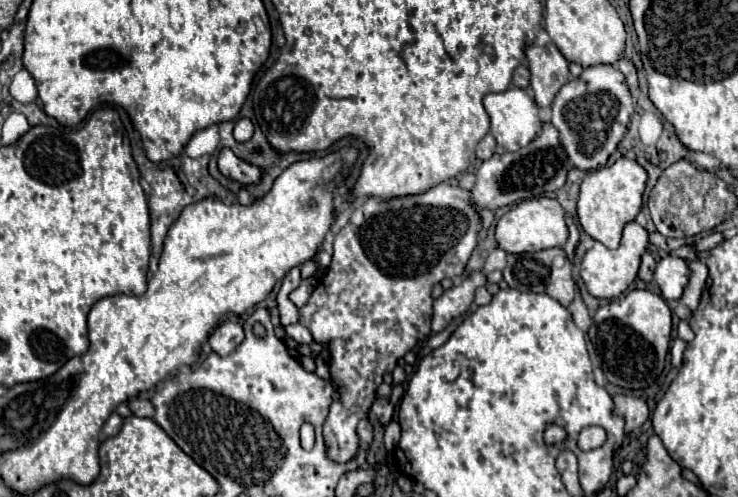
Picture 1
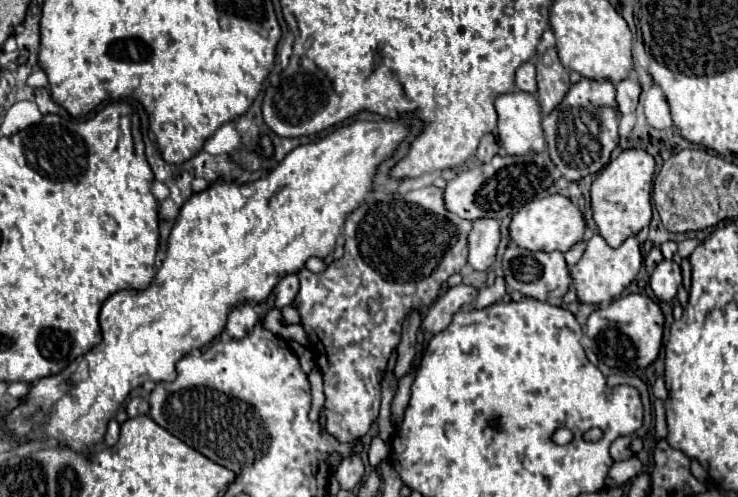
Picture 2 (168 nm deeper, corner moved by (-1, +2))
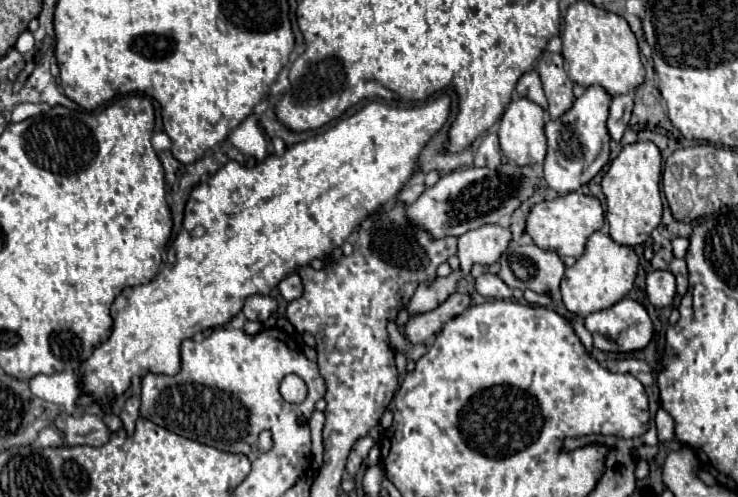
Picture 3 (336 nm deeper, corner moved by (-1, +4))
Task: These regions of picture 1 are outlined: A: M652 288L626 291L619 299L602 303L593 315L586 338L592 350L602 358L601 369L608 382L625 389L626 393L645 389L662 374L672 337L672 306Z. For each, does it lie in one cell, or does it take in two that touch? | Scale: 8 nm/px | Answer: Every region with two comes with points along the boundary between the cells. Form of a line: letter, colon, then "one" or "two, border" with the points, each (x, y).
A: one

